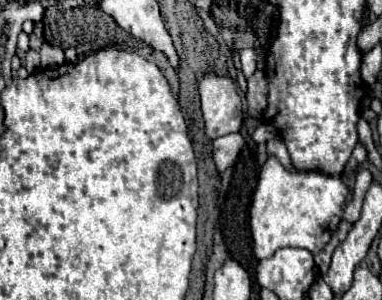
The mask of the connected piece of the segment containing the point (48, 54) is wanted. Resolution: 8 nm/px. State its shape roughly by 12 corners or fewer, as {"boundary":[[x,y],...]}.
{"boundary":[[49,43],[41,47],[41,67],[59,67],[65,63],[61,47]]}

